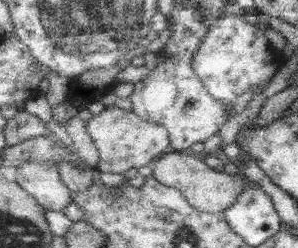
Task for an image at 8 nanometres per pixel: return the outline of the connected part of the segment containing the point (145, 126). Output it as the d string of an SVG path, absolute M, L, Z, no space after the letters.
M104 107L98 115L93 115L85 123L87 133L98 149L99 163L97 166L102 172L123 174L131 168L152 166L152 163L165 154L163 152L167 152L167 148L171 146L169 131L162 124L143 120L132 109Z

